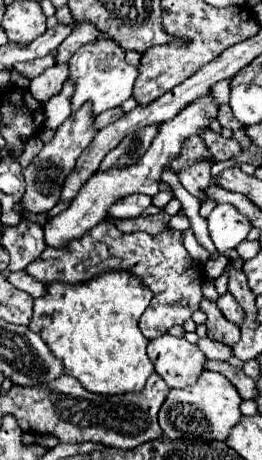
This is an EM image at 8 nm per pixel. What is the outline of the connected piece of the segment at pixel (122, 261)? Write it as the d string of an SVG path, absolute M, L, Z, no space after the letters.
M99 223L83 237L69 241L65 247L47 247L41 257L35 259L35 263L31 263L31 267L25 271L41 283L83 283L103 271L129 271L141 277L143 283L153 291L153 301L139 321L141 333L147 339L161 337L173 325L183 325L199 309L203 299L201 285L205 281L203 265L197 263L183 247L181 231L165 229L159 235L123 233L113 223Z

